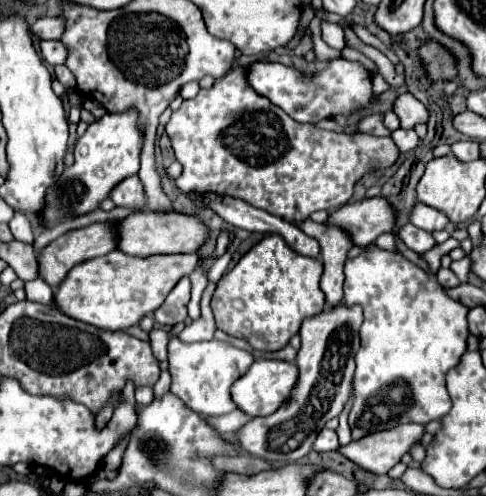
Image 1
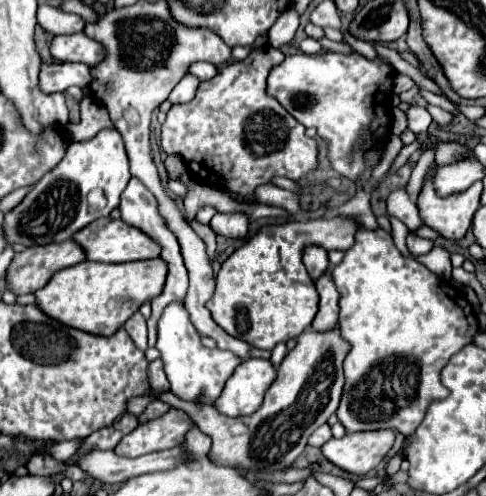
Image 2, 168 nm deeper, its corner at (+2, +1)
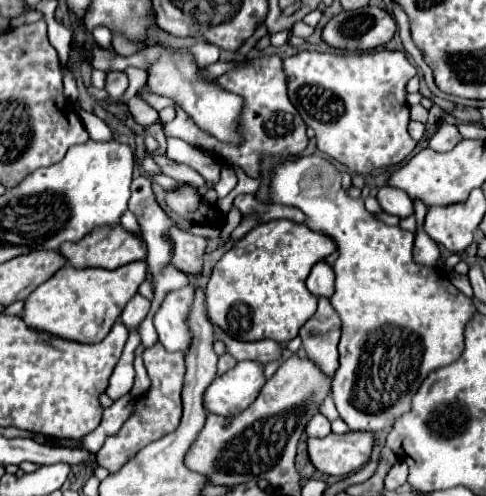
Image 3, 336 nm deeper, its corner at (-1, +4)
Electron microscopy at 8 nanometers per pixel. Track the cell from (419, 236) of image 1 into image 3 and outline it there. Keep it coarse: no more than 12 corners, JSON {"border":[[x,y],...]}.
{"border":[[426,231],[416,233],[414,261],[434,267],[440,251]]}

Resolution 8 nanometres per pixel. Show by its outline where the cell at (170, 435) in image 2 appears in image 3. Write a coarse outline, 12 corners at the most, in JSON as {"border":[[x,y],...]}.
{"border":[[146,349],[154,381],[96,463],[120,471],[136,451],[176,431],[184,355]]}

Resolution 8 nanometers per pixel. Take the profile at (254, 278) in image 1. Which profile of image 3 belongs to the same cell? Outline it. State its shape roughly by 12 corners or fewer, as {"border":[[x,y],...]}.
{"border":[[260,223],[216,263],[208,319],[288,343],[316,311],[312,265],[336,243]]}

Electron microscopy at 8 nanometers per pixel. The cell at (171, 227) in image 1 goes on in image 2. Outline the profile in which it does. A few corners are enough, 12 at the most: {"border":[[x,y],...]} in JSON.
{"border":[[101,218],[73,240],[93,262],[157,258],[157,244],[123,220]]}

